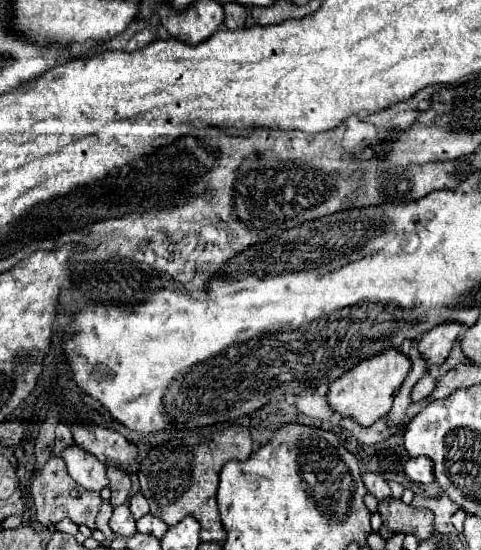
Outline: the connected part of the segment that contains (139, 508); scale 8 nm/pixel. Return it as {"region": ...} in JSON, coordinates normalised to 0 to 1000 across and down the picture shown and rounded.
{"region":[[[279,898],[270,905],[270,913],[266,913],[266,924],[270,924],[270,931],[279,935],[283,945],[308,935],[308,913],[304,913],[304,905],[295,898]]]}

